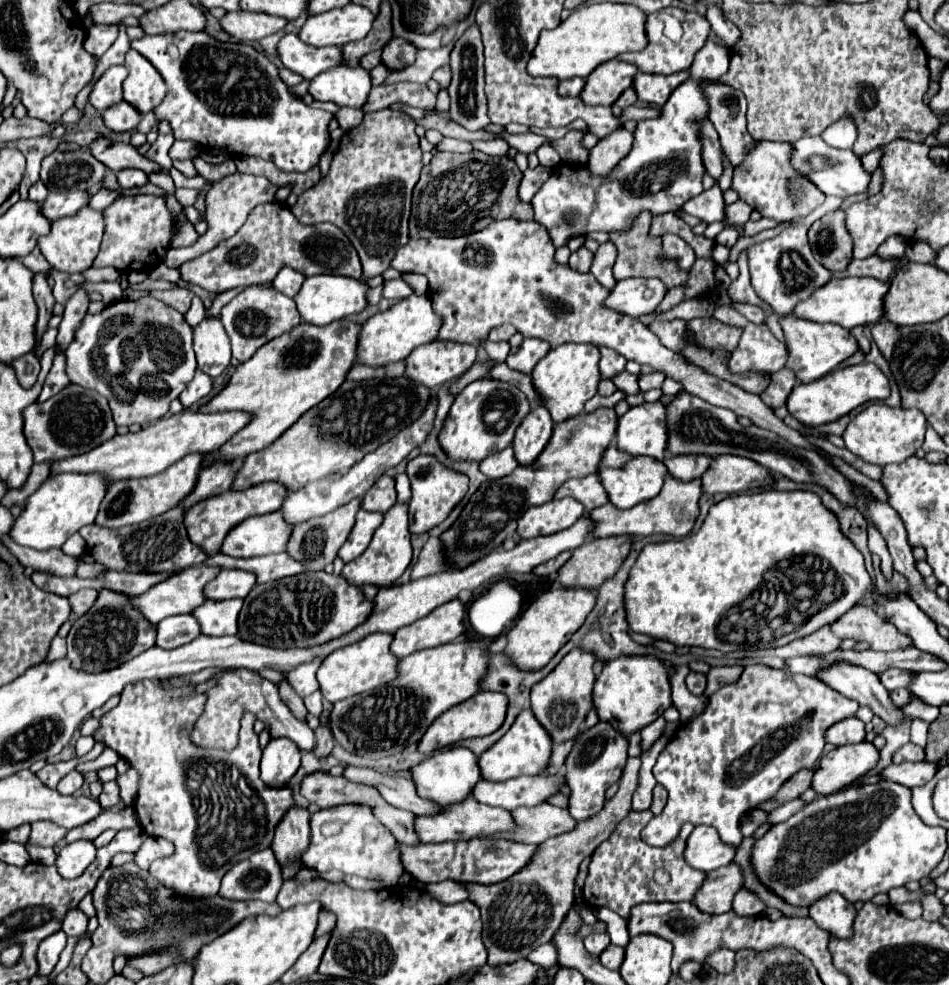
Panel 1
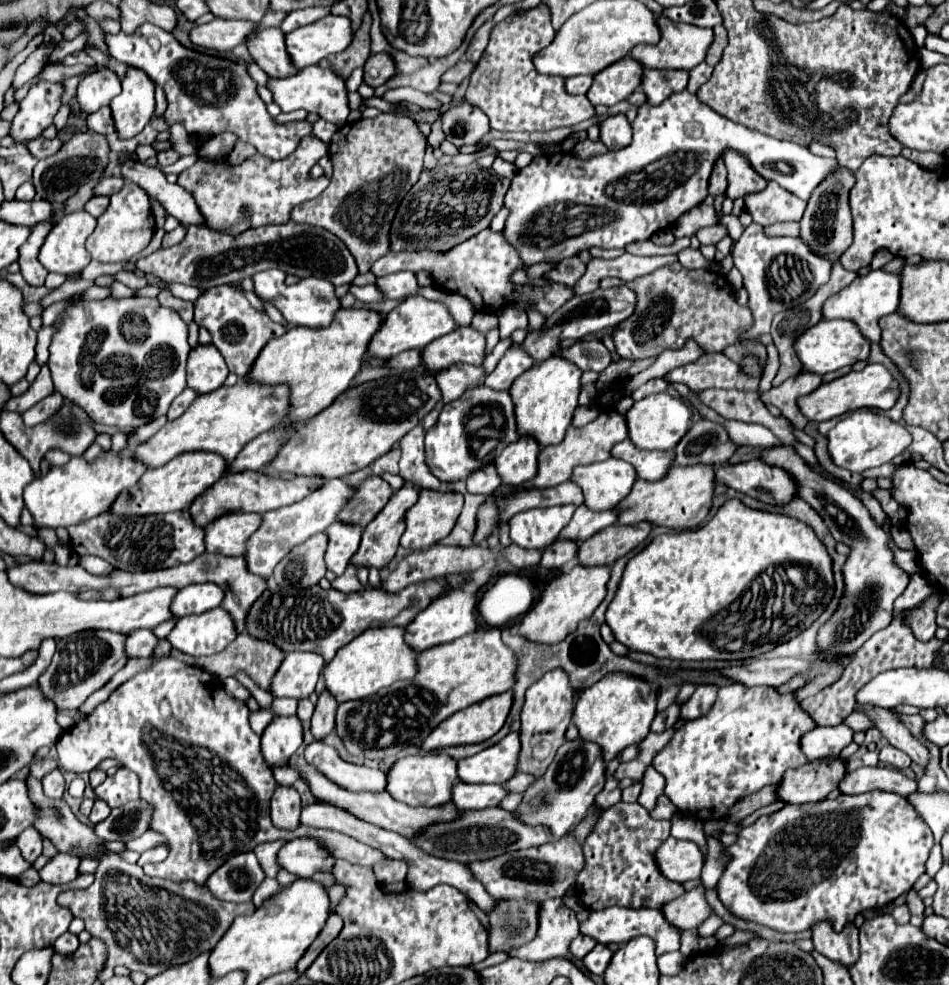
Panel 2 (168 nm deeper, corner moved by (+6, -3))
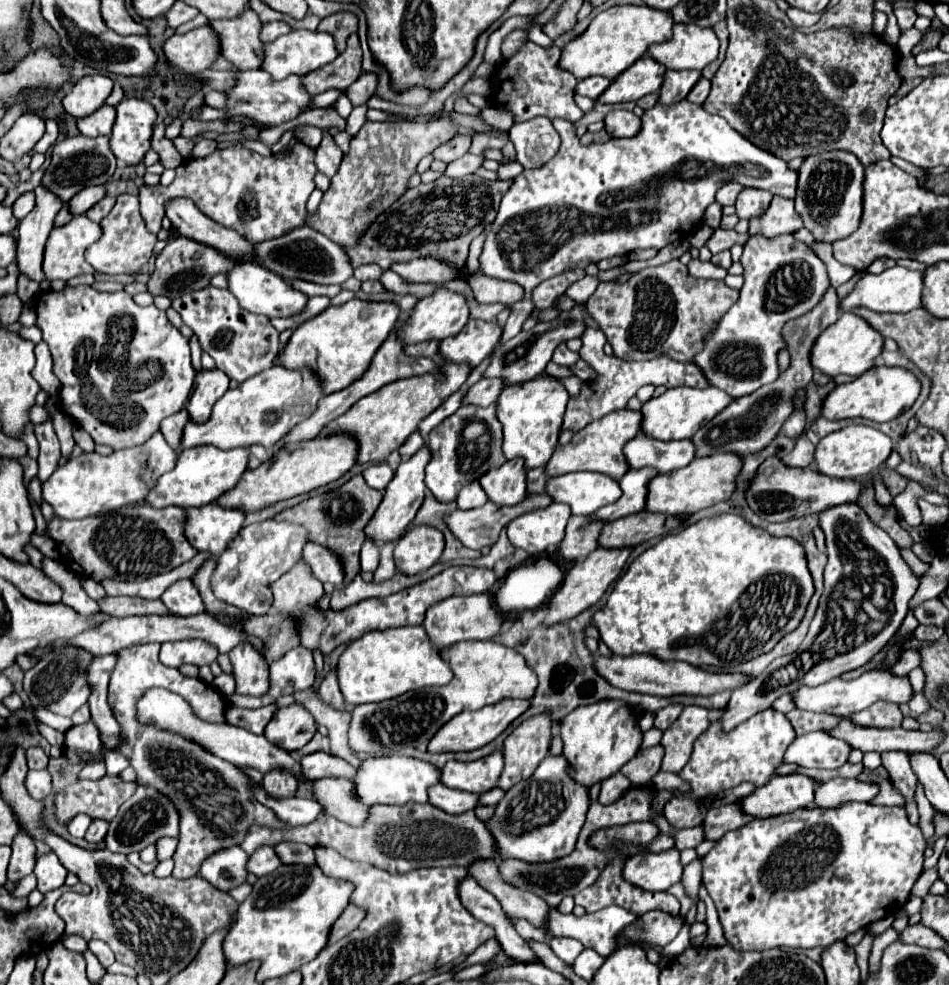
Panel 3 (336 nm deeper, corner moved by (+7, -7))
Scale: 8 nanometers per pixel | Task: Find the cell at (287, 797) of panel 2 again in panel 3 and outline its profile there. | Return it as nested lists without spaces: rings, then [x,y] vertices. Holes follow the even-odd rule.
[[[268,771],[262,779],[262,787],[270,797],[284,799],[296,793],[298,781],[294,779],[294,775],[290,775],[290,771]]]

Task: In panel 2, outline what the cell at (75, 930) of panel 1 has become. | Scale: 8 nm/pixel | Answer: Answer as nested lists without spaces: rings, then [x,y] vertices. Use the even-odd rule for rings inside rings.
[[[63,933],[55,943],[53,943],[53,949],[57,951],[57,953],[65,953],[65,955],[71,955],[75,949],[79,947],[79,939],[77,939],[77,935],[73,935],[73,933]]]

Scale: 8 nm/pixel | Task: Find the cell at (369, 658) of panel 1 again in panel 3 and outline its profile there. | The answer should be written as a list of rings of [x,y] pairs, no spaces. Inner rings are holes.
[[[396,627],[396,629],[384,629],[384,631],[370,631],[364,637],[350,641],[338,661],[338,681],[340,681],[344,701],[348,705],[378,703],[378,701],[386,701],[386,699],[404,695],[406,691],[446,685],[446,683],[450,683],[454,673],[450,671],[450,665],[442,659],[440,653],[442,653],[440,647],[434,647],[434,643],[430,645],[430,639],[428,639],[424,627]]]

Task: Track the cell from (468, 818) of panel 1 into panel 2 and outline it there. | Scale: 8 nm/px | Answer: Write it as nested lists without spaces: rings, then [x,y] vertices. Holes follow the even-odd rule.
[[[305,765],[299,769],[301,771],[301,779],[305,779],[309,783],[309,789],[311,793],[323,801],[323,803],[329,803],[329,805],[335,805],[339,809],[345,809],[349,811],[351,815],[367,821],[367,823],[373,823],[377,827],[383,827],[383,829],[389,829],[389,831],[395,831],[407,839],[415,839],[419,833],[423,833],[431,823],[447,823],[451,819],[457,819],[461,815],[461,811],[455,807],[455,803],[445,803],[445,805],[435,805],[435,807],[409,807],[405,803],[399,803],[397,799],[393,799],[389,793],[379,793],[379,795],[373,795],[373,793],[351,793],[351,791],[345,791],[341,789],[339,785],[331,783],[327,777],[323,777],[317,769]]]

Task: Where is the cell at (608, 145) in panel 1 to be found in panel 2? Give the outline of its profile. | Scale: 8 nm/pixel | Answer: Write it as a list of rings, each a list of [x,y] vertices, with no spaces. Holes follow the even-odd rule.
[[[625,115],[607,117],[601,123],[601,141],[609,151],[619,151],[631,143],[631,125],[627,123]]]

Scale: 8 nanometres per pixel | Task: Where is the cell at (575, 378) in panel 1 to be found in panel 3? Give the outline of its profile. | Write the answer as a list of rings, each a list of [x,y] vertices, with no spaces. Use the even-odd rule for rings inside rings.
[[[546,373],[536,377],[534,381],[504,387],[496,401],[496,417],[502,423],[504,431],[504,441],[502,441],[504,457],[508,461],[522,457],[526,469],[544,467],[556,449],[566,403],[568,403],[568,391],[564,389],[562,383],[558,383],[554,377]]]

